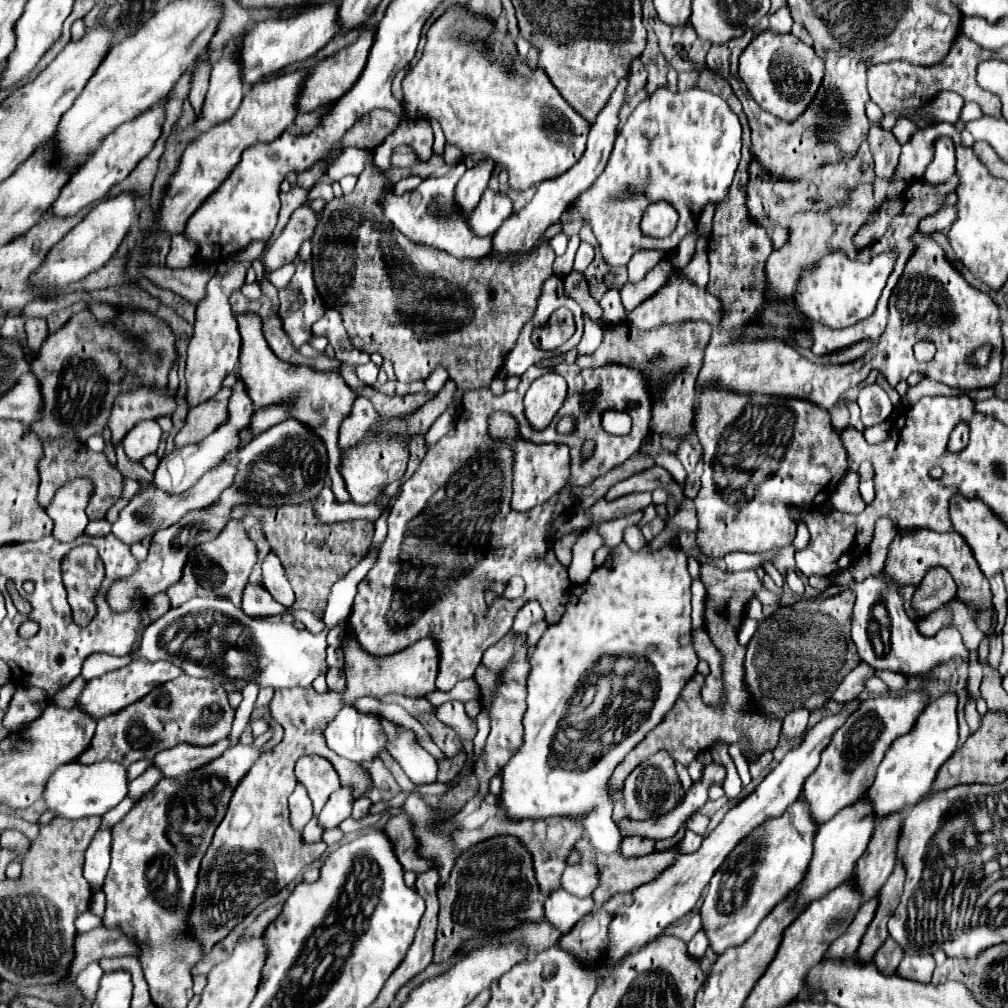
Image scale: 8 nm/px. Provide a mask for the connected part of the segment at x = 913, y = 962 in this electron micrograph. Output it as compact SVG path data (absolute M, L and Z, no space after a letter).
M905 955L897 967L897 975L919 983L929 983L933 969L935 969L935 961L931 955Z

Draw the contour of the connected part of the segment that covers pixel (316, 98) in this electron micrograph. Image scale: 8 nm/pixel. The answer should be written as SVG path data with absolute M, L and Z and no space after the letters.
M371 25L367 31L363 31L357 41L353 45L347 45L343 49L339 49L335 55L319 61L309 77L305 79L303 83L303 93L299 97L299 113L311 113L311 111L317 111L319 107L327 105L327 103L333 103L335 99L341 99L353 85L355 85L355 79L359 79L359 75L363 73L363 67L367 65L367 55L371 51L371 43L375 41L375 29L377 25Z

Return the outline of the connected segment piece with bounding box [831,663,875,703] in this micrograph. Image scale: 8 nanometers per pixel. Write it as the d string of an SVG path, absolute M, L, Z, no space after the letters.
M861 663L857 669L853 669L853 671L839 683L839 687L833 691L831 699L837 701L837 703L855 699L855 697L865 689L865 687L863 687L865 679L869 679L869 677L873 677L873 675L875 675L875 669L869 667L869 665L865 665L865 663Z

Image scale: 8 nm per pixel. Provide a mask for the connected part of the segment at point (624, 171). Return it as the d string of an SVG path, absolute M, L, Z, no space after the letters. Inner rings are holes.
M659 89L657 93L649 95L649 99L639 103L639 107L629 115L627 123L619 131L619 137L615 141L605 171L585 193L581 193L579 217L583 223L591 223L591 231L601 247L603 261L609 267L627 265L629 259L641 249L655 249L663 251L665 255L673 253L679 241L695 229L707 205L717 207L727 201L739 159L741 159L741 123L721 97L703 89L689 89L685 93L671 93L669 89ZM655 201L667 201L679 213L679 221L671 237L655 239L641 233L639 227L641 217L647 205Z

